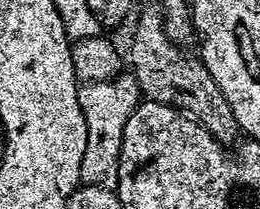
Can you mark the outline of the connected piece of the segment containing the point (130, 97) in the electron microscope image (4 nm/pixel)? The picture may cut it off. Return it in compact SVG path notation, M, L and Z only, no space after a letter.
M121 73L114 79L84 83L78 90L78 105L86 121L86 153L82 153L80 178L85 184L99 184L102 187L115 188L118 181L118 165L122 149L122 133L130 113L142 101L140 86L135 75Z

